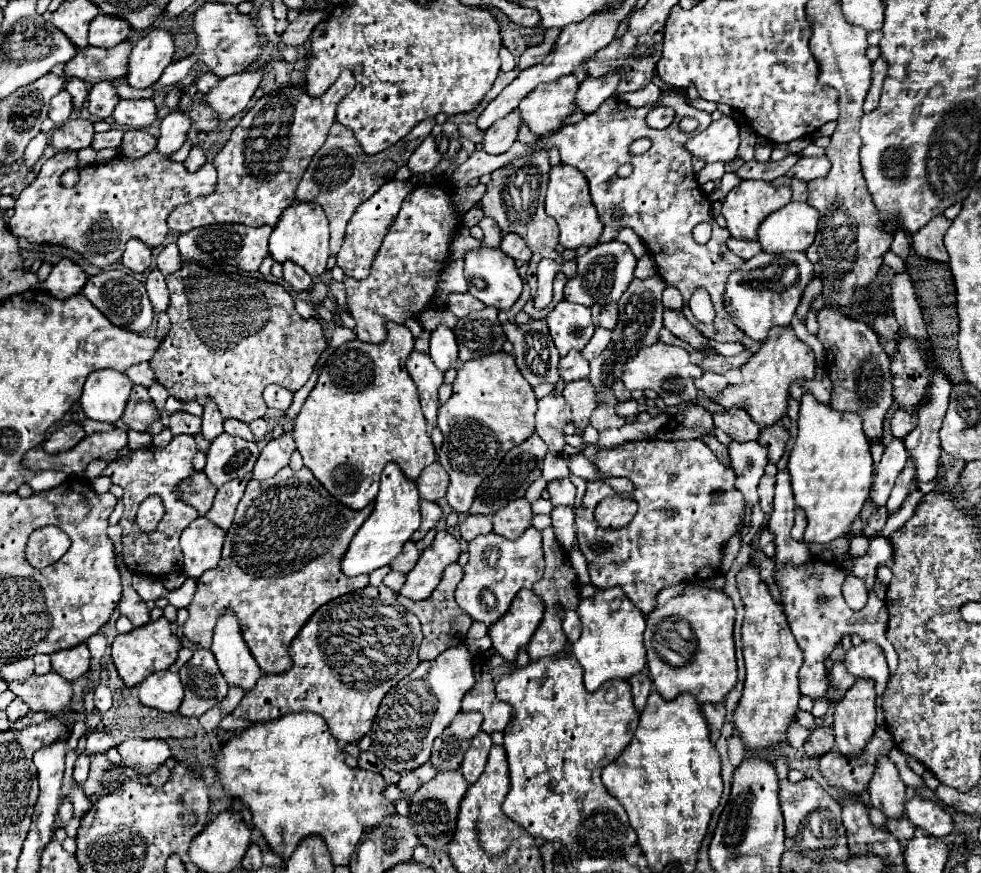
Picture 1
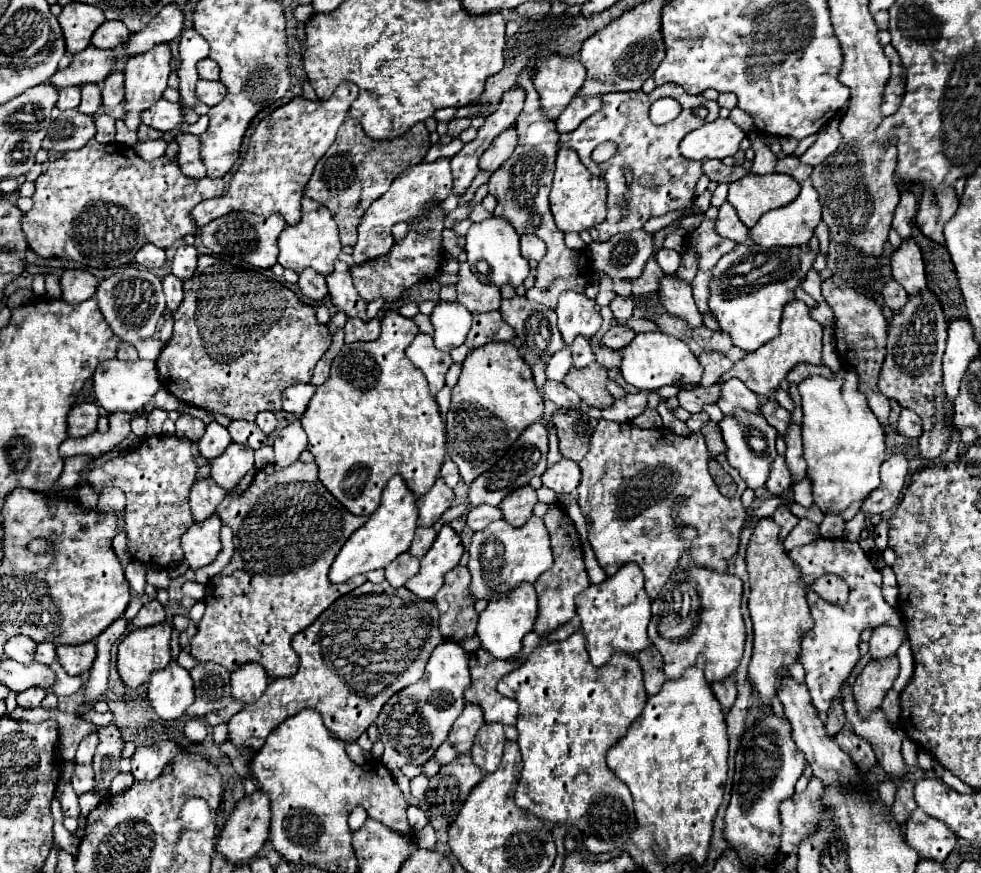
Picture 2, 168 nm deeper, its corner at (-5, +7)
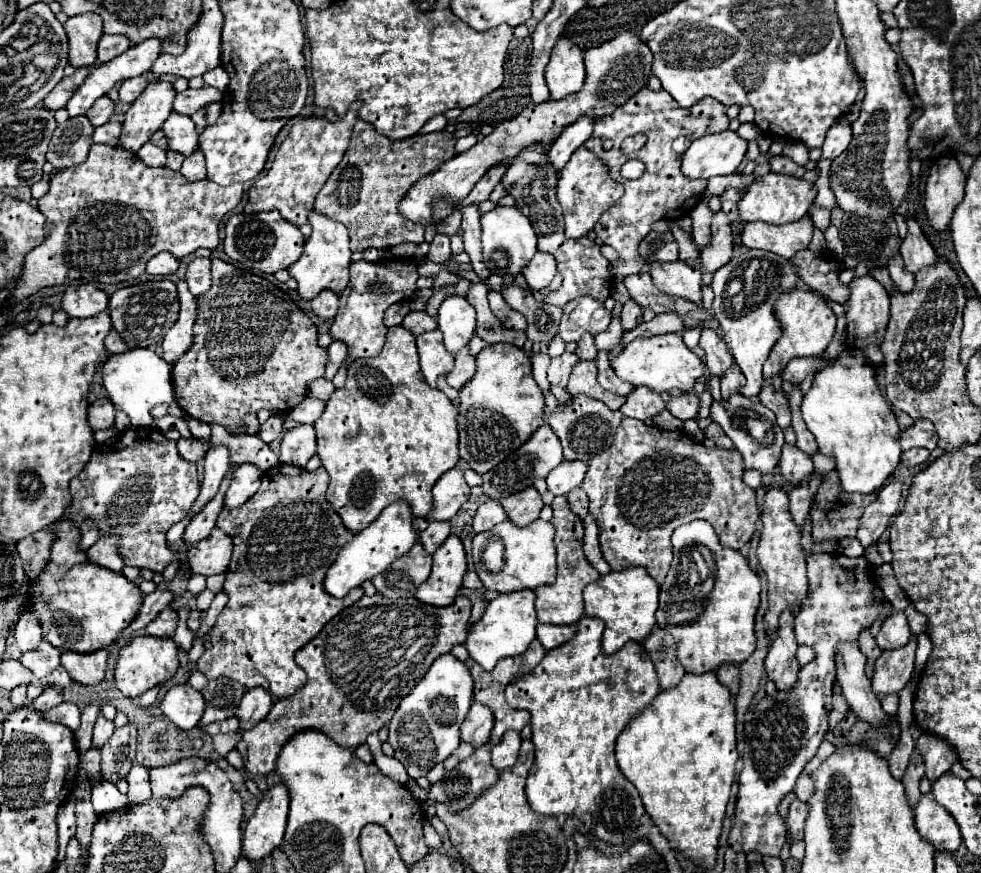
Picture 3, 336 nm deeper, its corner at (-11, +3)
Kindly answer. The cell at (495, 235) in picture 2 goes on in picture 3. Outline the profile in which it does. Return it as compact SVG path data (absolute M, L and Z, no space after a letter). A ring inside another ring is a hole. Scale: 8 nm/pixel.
M496 206L492 212L482 216L482 254L486 258L508 258L508 266L502 274L516 276L528 264L528 260L536 254L536 234L532 224L524 214L520 214L514 206L502 208Z

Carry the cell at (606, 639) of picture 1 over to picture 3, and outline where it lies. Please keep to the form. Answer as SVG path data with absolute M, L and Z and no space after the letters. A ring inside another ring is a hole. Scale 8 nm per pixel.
M628 568L622 572L610 572L600 576L596 582L586 586L584 590L584 606L586 616L600 618L604 622L602 634L602 654L618 652L626 642L644 642L656 620L654 614L658 610L658 584L648 576L644 568Z

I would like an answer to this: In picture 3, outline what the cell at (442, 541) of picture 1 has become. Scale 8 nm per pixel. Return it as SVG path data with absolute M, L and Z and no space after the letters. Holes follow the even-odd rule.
M450 534L432 558L432 574L424 584L418 586L416 598L426 604L446 606L454 602L466 572L466 552L460 538Z

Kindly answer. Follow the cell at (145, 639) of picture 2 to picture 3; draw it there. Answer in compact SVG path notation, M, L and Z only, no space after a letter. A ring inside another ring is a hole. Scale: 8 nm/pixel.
M136 636L126 644L118 656L116 664L116 686L128 698L138 698L148 688L170 680L178 670L178 648L172 638L154 638L154 636Z

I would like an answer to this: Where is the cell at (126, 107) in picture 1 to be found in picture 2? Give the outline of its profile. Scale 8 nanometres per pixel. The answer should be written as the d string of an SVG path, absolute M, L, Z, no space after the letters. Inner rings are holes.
M160 98L150 110L146 110L142 114L142 122L146 126L152 126L156 130L164 130L164 132L172 132L178 128L178 124L184 120L184 112L180 104L168 102L164 98Z

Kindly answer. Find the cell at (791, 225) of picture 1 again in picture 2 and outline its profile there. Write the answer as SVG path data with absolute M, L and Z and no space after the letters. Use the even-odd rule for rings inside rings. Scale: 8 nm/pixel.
M808 178L808 180L802 182L802 192L792 204L788 204L788 206L784 206L780 210L772 210L772 212L764 214L758 220L758 224L754 228L750 228L748 236L752 238L754 244L766 246L766 248L772 248L772 246L802 246L802 244L806 244L812 238L814 228L818 226L820 220L822 218L820 218L818 194L816 194L810 178Z

